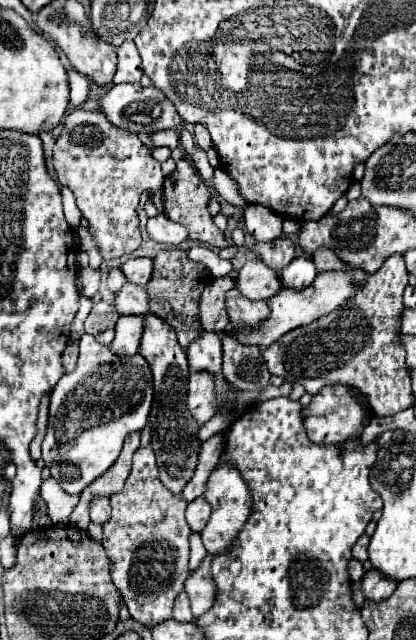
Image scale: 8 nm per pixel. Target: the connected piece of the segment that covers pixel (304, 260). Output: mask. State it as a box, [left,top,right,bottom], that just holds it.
[281,256,317,290]

